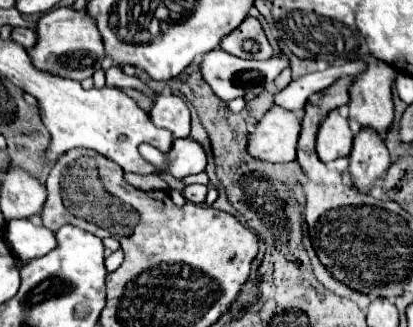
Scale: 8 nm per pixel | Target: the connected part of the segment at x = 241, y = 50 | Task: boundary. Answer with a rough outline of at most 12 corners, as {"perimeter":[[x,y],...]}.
{"perimeter":[[256,17],[220,41],[240,59],[274,53]]}

